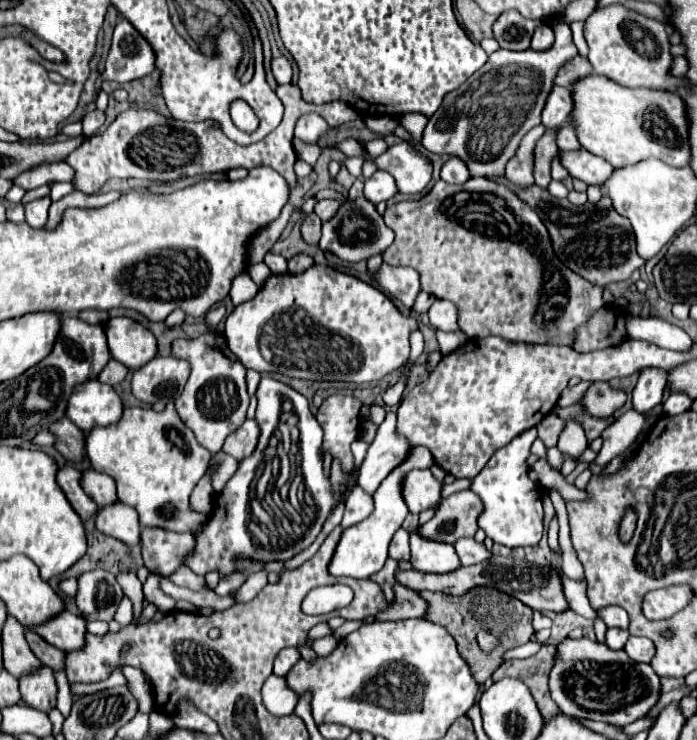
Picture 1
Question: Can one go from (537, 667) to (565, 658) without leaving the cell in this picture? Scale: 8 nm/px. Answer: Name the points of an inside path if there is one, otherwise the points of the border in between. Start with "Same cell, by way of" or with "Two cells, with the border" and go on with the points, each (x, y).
Two cells, with the border (557, 645), (556, 663), (553, 663), (553, 668), (549, 671), (549, 689), (552, 700), (559, 706), (561, 713)

